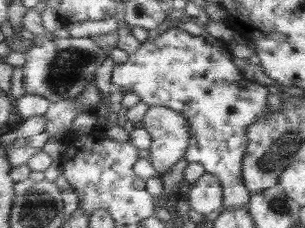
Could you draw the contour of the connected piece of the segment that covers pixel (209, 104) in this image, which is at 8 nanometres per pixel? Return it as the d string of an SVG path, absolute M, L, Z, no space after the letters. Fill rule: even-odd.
M172 27L166 29L153 41L141 43L141 47L129 55L125 63L115 65L112 69L112 81L122 87L124 92L133 92L144 103L153 106L166 106L180 113L189 122L190 148L185 160L199 163L207 173L216 176L222 184L224 210L247 208L252 196L243 178L243 159L247 156L249 127L269 112L268 88L255 81L244 78L236 66L232 52L224 45L214 46L204 36L194 36L188 32Z

